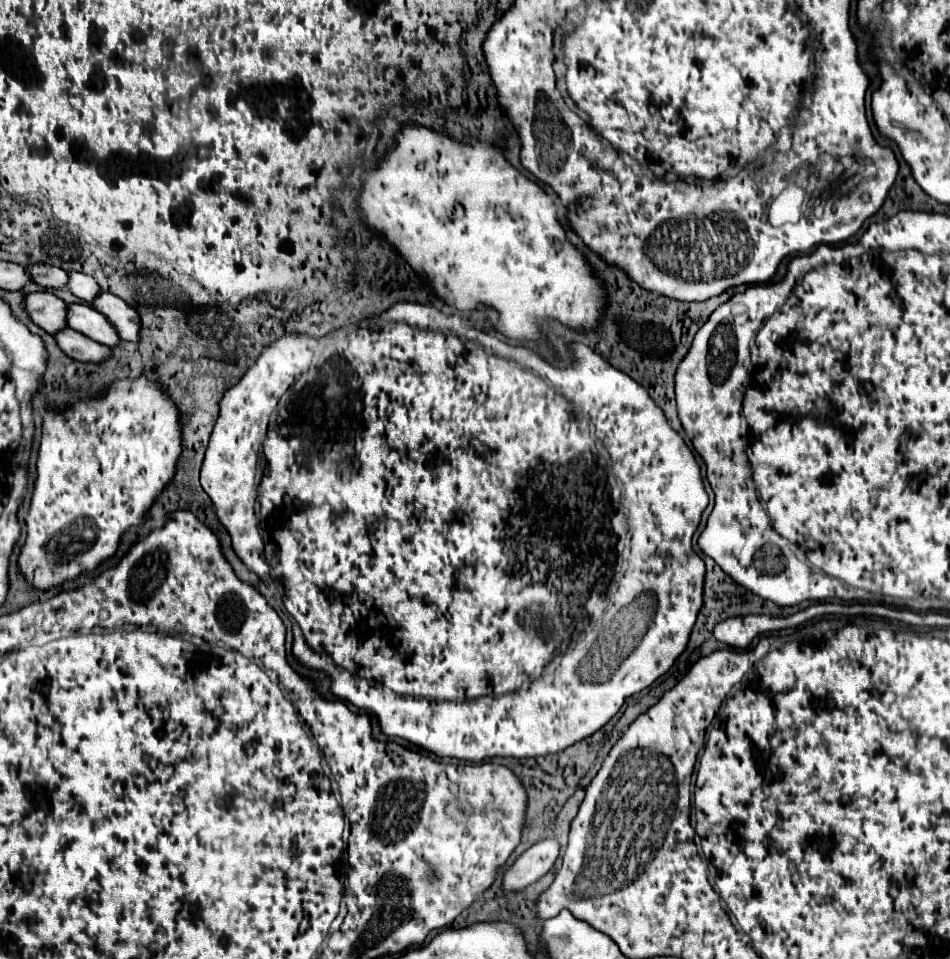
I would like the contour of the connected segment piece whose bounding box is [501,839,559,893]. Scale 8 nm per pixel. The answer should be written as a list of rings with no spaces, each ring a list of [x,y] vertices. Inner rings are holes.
[[[545,839],[529,847],[517,857],[517,861],[503,873],[503,893],[517,893],[527,885],[543,877],[555,863],[559,855],[559,843],[555,839]]]

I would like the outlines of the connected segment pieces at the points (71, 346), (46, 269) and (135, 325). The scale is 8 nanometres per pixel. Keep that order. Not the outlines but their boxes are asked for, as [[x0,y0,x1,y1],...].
[[53,327,111,361],[27,263,67,289],[91,293,139,341]]

